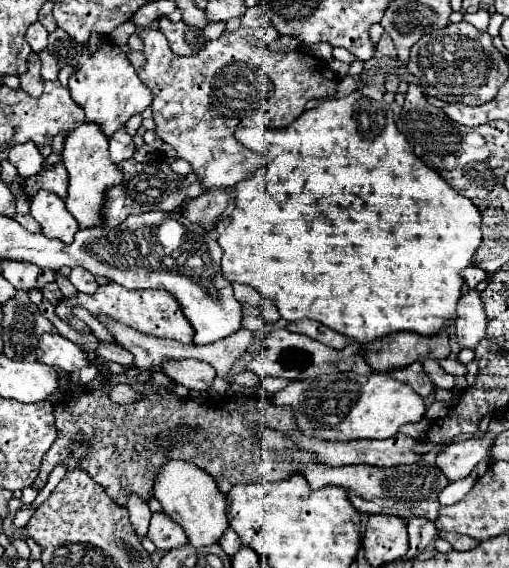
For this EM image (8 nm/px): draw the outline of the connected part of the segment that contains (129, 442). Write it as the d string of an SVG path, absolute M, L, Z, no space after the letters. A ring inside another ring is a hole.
M152 373L150 381L152 379L154 383L150 383L148 387L148 383L136 381L136 377L114 375L106 381L102 389L84 389L78 397L64 397L62 401L58 401L54 405L58 439L44 455L40 473L32 483L32 489L40 491L46 485L50 471L62 463L68 471L84 469L98 485L102 485L108 497L120 507L126 507L128 495L138 495L142 501L154 497L154 479L160 473L160 467L172 459L184 459L186 463L194 463L196 467L212 475L218 489L224 495L238 483L276 481L292 475L298 470L298 464L286 455L279 455L270 447L264 447L260 443L258 431L254 431L258 425L278 429L296 449L314 453L316 463L330 467L352 463L364 463L374 467L398 467L418 463L420 459L420 455L412 453L416 439L412 441L412 437L406 437L402 433L396 433L396 437L386 440L360 439L344 443L323 441L316 437L308 437L298 429L290 405L276 407L272 399L266 395L224 395L218 401L194 401L190 397L184 399L174 395L176 383L168 379L164 373ZM118 383L128 383L134 389L148 393L148 397L132 405L112 403L108 391ZM158 385L166 387L168 393L158 395Z

